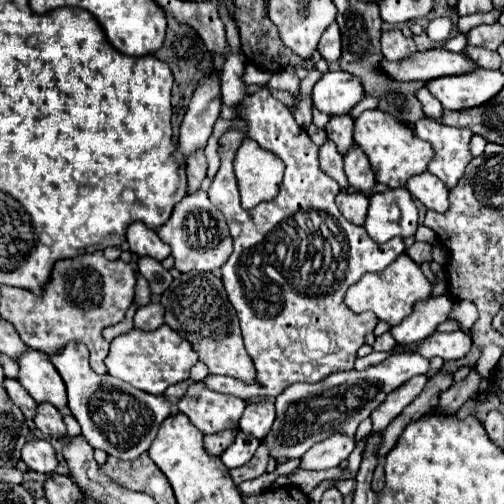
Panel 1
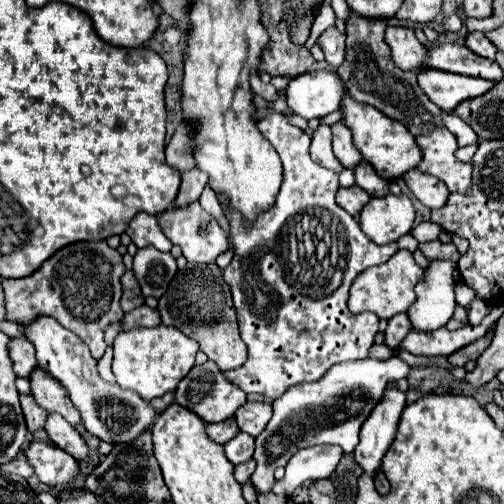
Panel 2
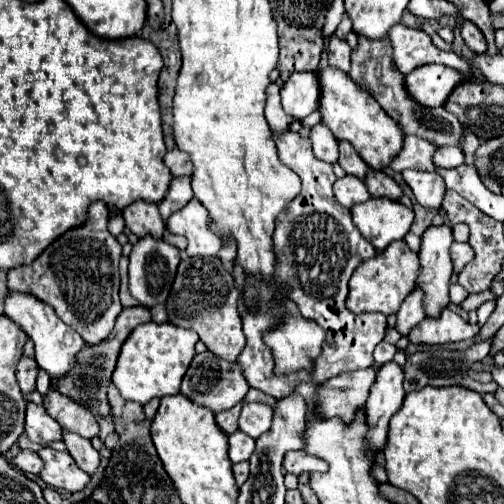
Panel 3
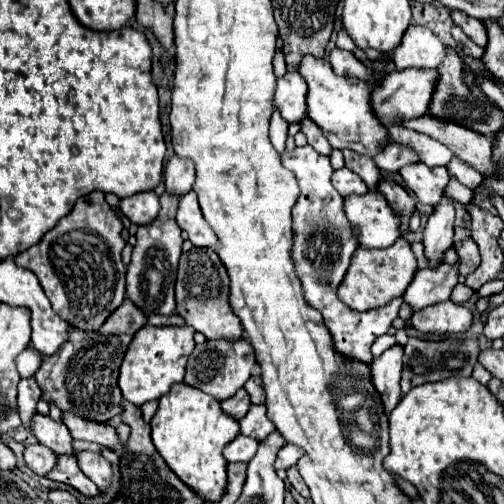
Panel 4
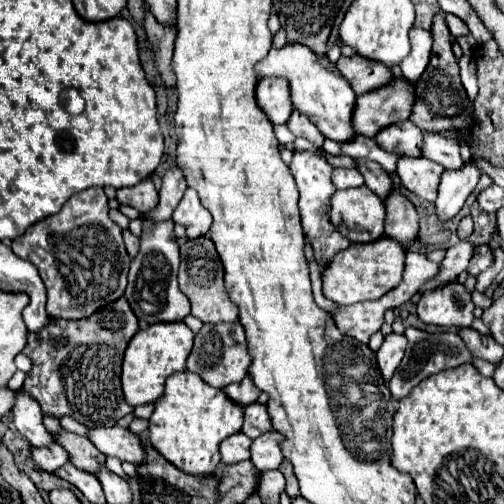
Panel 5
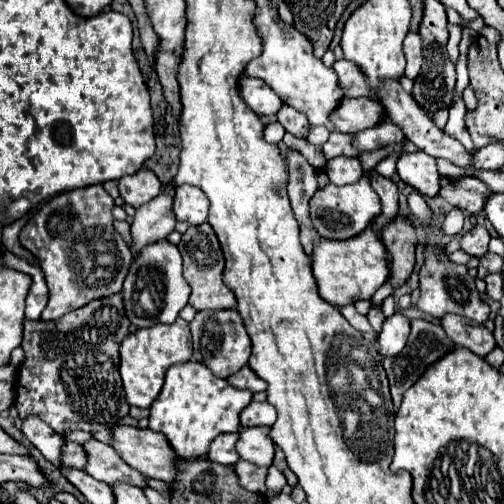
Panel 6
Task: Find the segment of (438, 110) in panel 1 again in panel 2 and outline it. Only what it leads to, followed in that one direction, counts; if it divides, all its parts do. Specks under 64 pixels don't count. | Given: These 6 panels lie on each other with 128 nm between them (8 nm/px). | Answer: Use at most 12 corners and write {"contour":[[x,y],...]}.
{"contour":[[444,114],[444,126],[459,147],[474,144],[478,136],[454,114]]}

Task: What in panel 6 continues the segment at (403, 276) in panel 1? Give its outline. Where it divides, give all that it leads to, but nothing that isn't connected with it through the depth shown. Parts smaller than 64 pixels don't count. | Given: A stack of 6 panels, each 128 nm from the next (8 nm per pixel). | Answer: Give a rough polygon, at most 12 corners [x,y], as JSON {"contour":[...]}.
{"contour":[[382,236],[320,240],[314,278],[332,306],[372,298],[390,276]]}

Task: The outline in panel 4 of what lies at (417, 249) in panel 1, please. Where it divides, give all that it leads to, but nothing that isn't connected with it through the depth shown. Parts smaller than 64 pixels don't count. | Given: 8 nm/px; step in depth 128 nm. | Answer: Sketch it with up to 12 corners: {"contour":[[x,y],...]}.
{"contour":[[470,238],[456,242],[460,274],[478,268],[478,246]]}

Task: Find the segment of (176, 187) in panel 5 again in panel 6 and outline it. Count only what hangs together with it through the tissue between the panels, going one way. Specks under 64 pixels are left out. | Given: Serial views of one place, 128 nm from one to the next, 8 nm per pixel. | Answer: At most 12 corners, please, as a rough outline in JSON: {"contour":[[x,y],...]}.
{"contour":[[170,180],[132,222],[132,252],[166,238],[176,224]]}

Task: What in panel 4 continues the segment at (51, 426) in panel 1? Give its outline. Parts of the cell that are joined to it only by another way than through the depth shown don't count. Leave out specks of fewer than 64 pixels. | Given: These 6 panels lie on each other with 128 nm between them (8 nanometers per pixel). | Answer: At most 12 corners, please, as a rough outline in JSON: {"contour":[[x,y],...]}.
{"contour":[[90,450],[78,452],[80,470],[100,490],[108,488],[112,468]]}

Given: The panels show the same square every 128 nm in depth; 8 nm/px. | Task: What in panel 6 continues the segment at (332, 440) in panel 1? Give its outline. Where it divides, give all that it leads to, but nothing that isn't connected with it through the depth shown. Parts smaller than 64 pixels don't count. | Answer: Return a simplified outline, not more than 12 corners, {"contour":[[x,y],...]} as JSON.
{"contour":[[240,428],[236,450],[256,466],[270,466],[270,428]]}

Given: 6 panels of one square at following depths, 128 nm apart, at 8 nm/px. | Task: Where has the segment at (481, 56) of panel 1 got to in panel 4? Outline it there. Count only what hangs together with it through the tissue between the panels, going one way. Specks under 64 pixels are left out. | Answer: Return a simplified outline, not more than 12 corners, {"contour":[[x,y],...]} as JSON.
{"contour":[[452,12],[456,26],[478,46],[486,46],[486,32],[480,20]]}

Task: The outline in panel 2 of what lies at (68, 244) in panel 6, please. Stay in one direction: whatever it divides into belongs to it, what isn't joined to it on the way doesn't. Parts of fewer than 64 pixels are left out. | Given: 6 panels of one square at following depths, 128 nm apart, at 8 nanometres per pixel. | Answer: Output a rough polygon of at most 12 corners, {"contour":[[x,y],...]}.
{"contour":[[104,240],[2,280],[6,320],[50,316],[100,360],[122,320],[122,256]]}

